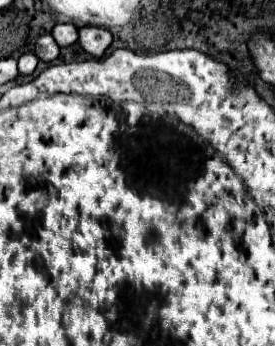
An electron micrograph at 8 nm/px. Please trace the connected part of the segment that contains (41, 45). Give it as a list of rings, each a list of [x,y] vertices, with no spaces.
[[[43,35],[37,39],[35,43],[35,55],[45,61],[45,63],[51,63],[59,57],[59,45],[55,43],[55,39],[51,35]]]

